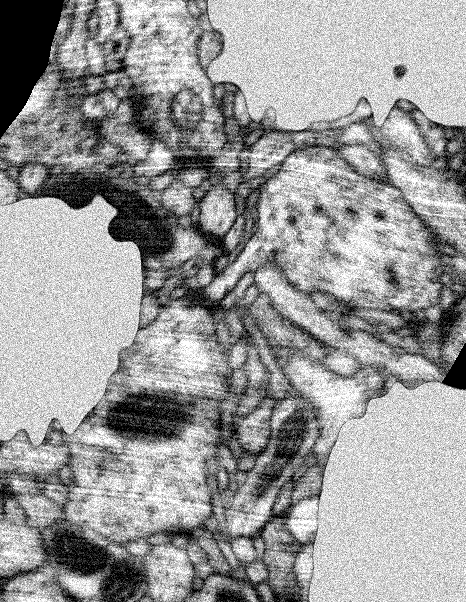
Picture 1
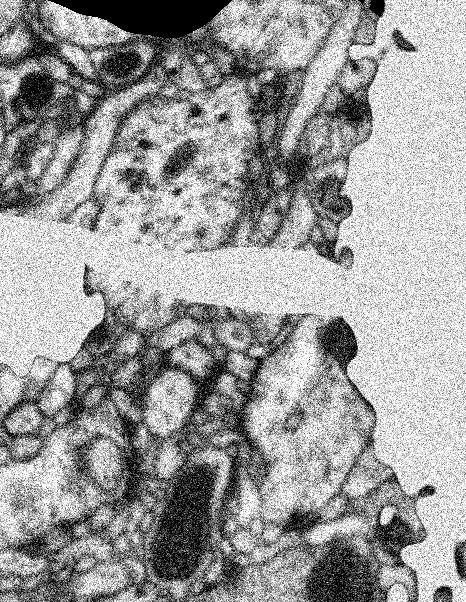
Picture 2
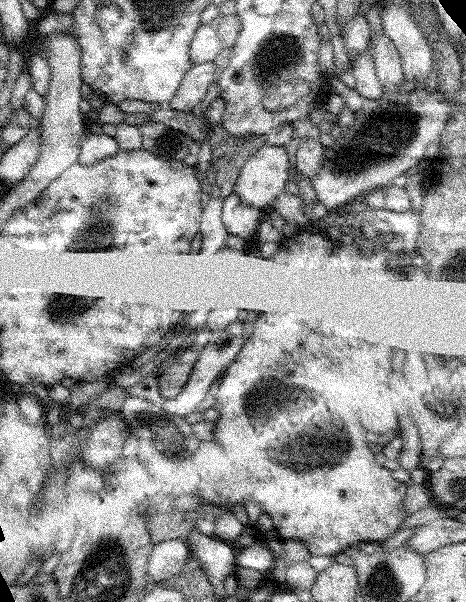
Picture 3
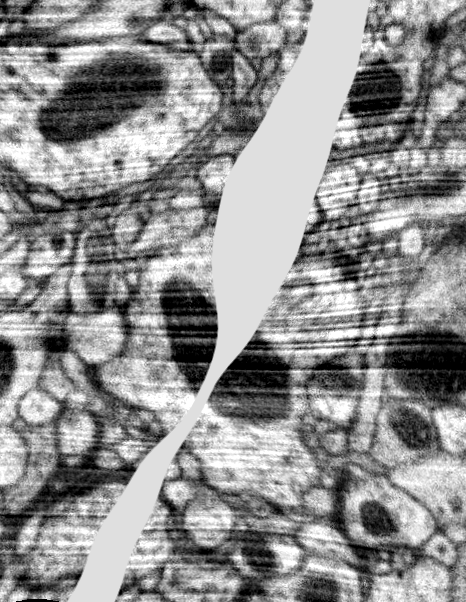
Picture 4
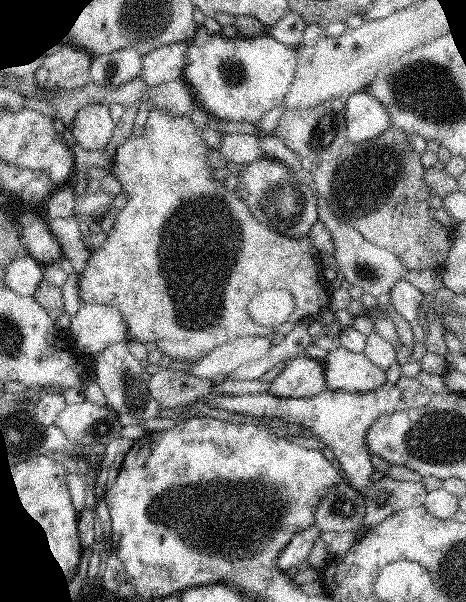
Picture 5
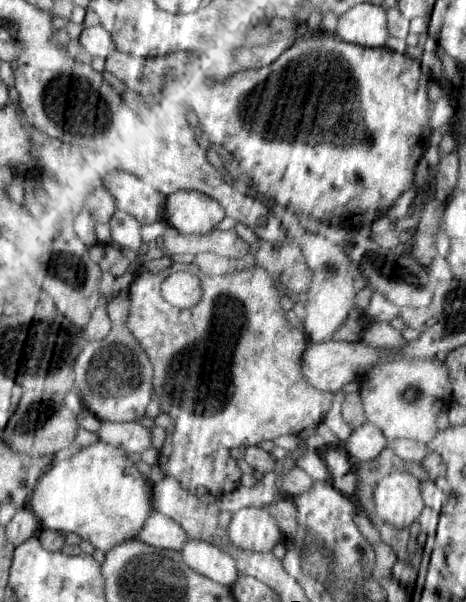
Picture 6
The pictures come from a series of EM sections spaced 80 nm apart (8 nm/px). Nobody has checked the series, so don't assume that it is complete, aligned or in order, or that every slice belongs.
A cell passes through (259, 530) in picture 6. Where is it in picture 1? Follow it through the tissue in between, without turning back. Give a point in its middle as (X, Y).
(171, 575)

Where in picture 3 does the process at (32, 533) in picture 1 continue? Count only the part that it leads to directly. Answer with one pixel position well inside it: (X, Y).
(439, 533)

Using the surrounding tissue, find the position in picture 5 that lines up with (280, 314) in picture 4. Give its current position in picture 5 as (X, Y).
(257, 290)

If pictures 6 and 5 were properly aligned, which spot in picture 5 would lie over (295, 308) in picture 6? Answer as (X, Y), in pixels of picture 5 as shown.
(141, 363)

